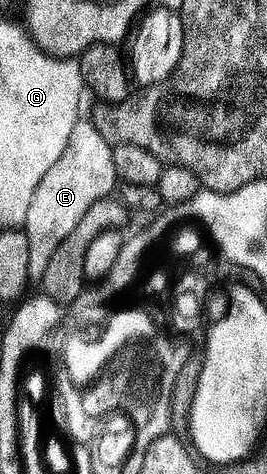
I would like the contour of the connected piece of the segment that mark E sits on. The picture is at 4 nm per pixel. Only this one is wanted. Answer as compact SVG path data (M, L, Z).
M80 123L73 131L69 147L61 159L57 159L57 163L49 167L45 179L41 179L26 216L23 231L31 246L32 274L42 277L59 246L77 230L79 224L88 220L91 208L98 201L110 198L115 193L115 185L115 149L105 140L98 124Z

